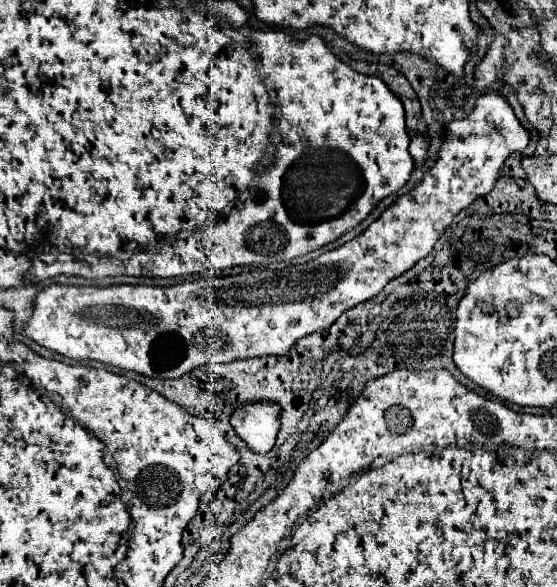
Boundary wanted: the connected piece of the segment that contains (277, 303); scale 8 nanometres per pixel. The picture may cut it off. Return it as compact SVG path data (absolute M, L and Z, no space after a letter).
M493 91L489 95L481 95L469 117L451 121L447 125L439 159L433 169L425 173L423 181L409 193L401 195L395 205L391 205L353 241L327 251L309 263L283 271L257 269L229 277L185 281L173 287L51 285L37 295L31 321L25 327L25 335L63 357L75 361L95 359L157 379L177 379L205 363L215 365L249 357L285 355L295 341L315 331L329 329L343 315L343 311L379 295L391 279L403 275L419 259L427 257L441 233L447 229L447 225L451 225L453 217L469 203L473 203L475 197L489 193L505 159L515 151L523 151L529 141L529 131L519 123L511 105L499 93Z

